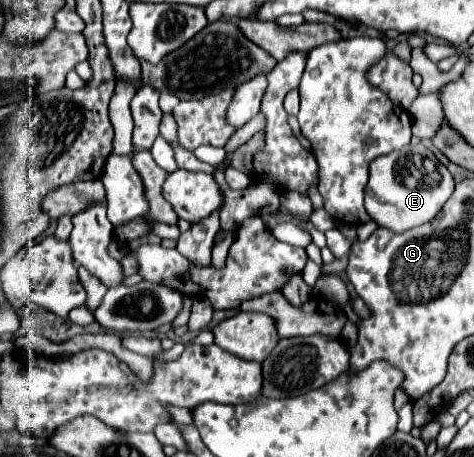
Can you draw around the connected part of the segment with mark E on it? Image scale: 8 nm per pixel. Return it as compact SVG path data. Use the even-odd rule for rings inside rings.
M407 145L389 155L381 155L369 165L369 183L365 187L365 209L369 217L385 229L403 233L407 229L429 223L455 191L455 181L445 165L423 145ZM415 165L415 173L413 167Z

